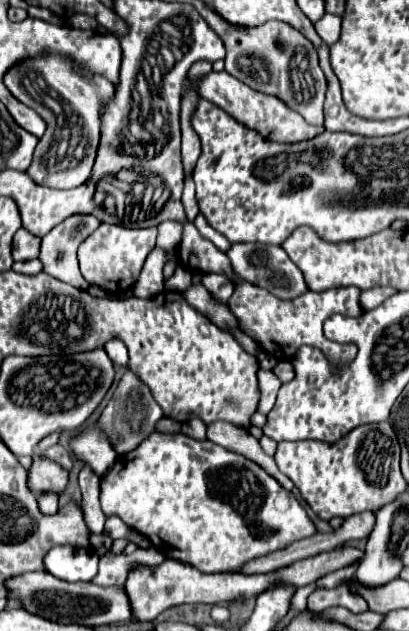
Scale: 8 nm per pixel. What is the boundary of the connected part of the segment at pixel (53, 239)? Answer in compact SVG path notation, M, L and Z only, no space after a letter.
M84 218L84 220L64 220L58 226L54 226L42 238L40 260L44 264L44 272L76 288L86 290L88 282L78 270L76 250L100 224L102 222L98 218Z

